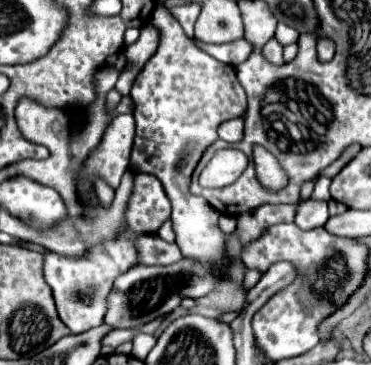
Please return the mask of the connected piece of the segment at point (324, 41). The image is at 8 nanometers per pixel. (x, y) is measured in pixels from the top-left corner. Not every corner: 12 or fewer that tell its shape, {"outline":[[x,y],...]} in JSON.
{"outline":[[318,38],[318,58],[332,60],[336,44],[330,38]]}

